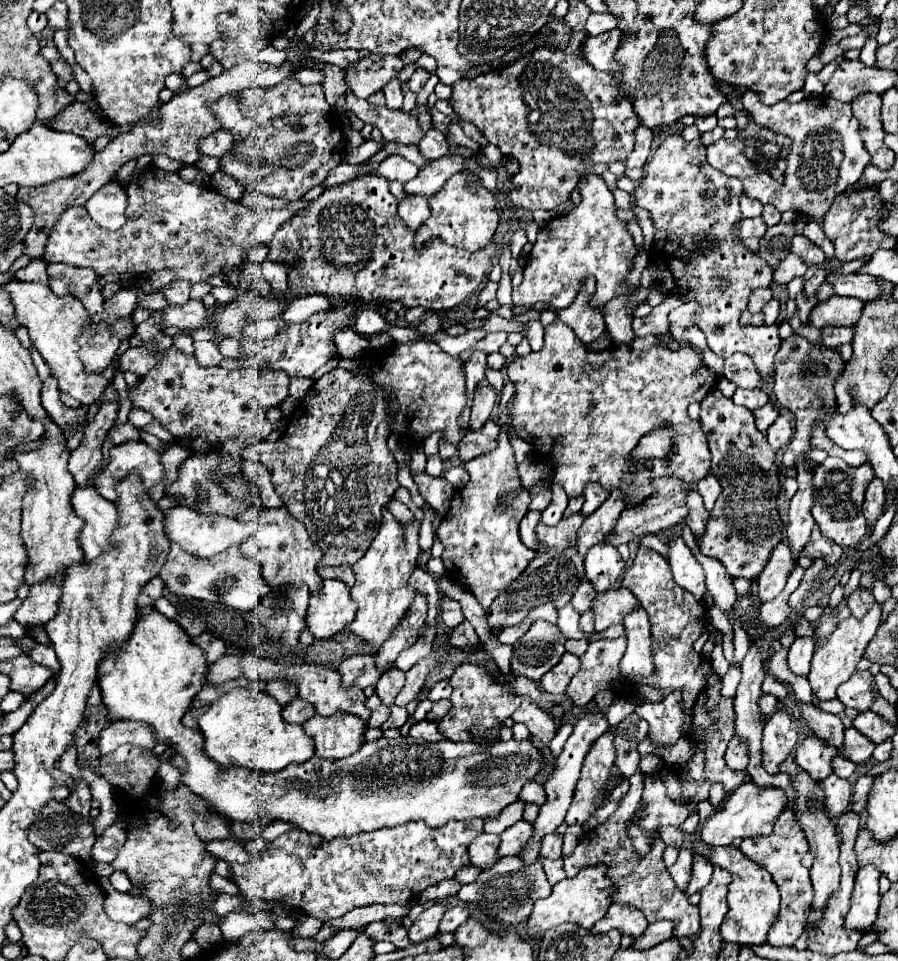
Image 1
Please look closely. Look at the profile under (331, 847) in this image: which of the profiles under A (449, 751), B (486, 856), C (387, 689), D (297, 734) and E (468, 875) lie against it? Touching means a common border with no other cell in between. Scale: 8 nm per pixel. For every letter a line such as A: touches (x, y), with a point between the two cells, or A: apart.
A: touches (387, 826)
B: touches (469, 844)
C: apart
D: apart
E: touches (460, 868)

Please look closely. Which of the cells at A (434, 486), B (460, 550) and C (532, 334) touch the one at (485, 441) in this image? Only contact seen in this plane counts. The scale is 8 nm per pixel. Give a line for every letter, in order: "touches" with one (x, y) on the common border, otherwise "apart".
A: apart
B: touches (489, 451)
C: apart

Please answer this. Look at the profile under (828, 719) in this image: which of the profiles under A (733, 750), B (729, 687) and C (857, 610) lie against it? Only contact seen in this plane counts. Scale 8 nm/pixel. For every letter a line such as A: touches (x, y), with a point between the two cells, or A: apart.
A: apart
B: apart
C: apart

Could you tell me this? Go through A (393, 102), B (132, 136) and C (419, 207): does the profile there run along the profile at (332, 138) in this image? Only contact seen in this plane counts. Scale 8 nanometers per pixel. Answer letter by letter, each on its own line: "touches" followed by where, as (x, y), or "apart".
A: apart
B: touches (239, 91)
C: apart

